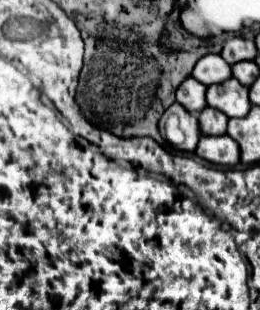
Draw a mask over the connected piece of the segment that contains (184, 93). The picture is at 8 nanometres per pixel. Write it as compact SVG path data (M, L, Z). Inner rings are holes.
M188 77L182 81L182 85L176 91L176 101L184 105L188 111L196 113L206 107L206 85L196 81L194 77Z

